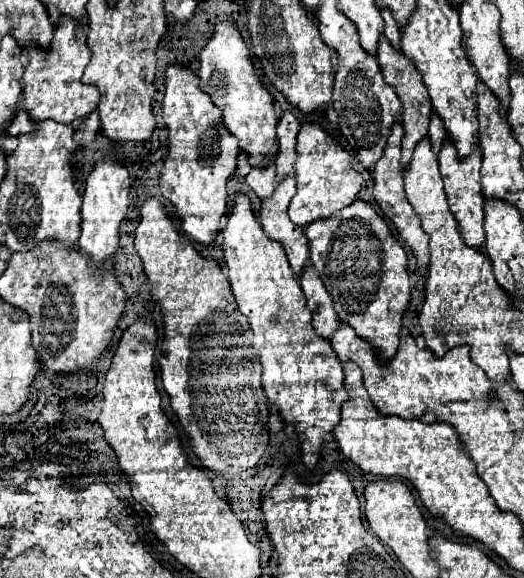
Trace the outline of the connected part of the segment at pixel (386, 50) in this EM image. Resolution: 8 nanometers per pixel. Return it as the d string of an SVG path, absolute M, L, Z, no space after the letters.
M382 34L380 42L378 42L378 50L376 50L376 58L380 64L380 70L384 74L384 80L396 88L398 98L402 100L402 124L404 124L404 138L402 138L402 166L406 168L410 158L412 158L412 150L416 146L418 140L422 140L424 136L428 136L428 124L430 124L430 112L432 112L432 104L428 98L428 90L422 84L422 74L414 68L414 62L410 58L406 58L406 54L402 50L396 50L388 38Z

